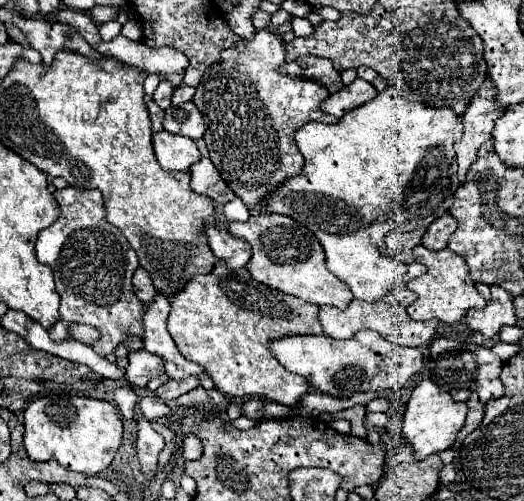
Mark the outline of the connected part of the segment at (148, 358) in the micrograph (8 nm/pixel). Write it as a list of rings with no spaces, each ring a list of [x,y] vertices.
[[[146,350],[128,354],[128,368],[124,378],[134,388],[146,388],[146,384],[152,378],[158,378],[162,374],[164,374],[164,364],[162,364],[162,358],[158,358],[156,354],[150,354]]]

